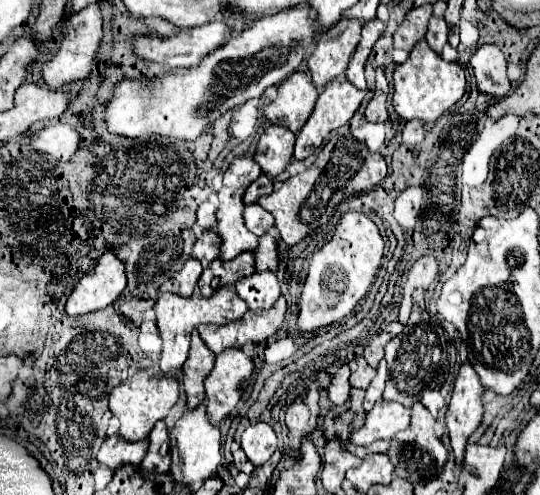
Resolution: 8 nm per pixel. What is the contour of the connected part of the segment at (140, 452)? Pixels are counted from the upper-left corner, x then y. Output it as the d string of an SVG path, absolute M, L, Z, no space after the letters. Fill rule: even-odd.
M118 433L116 435L108 435L98 451L98 461L106 467L110 467L112 471L122 467L124 463L130 463L134 467L138 467L138 463L142 463L144 455L148 451L148 439L140 439L138 443L126 443Z

